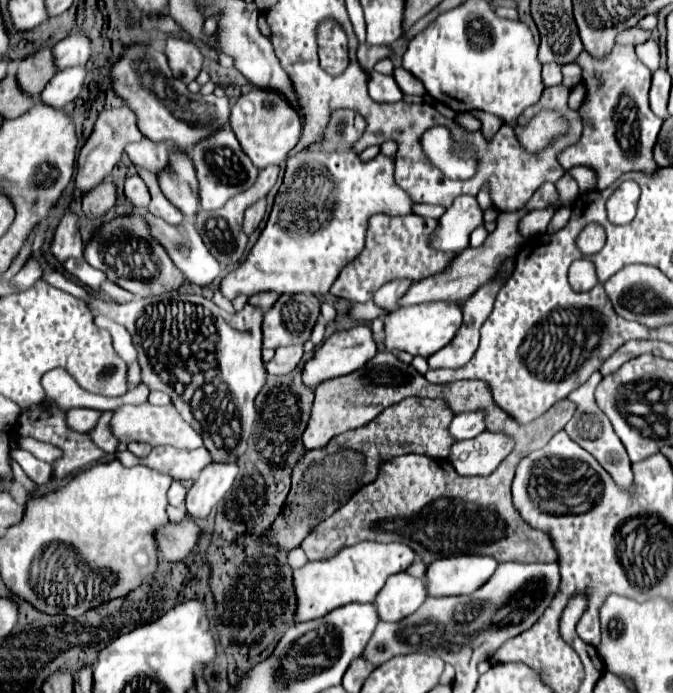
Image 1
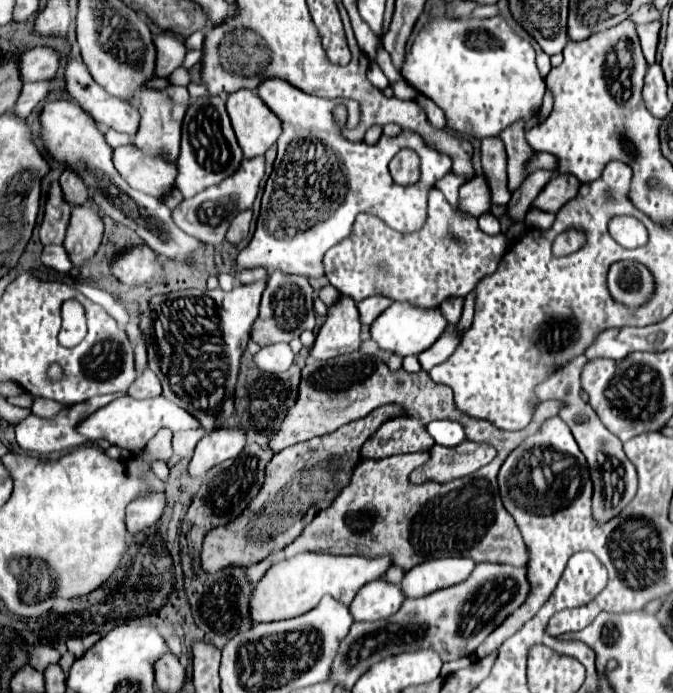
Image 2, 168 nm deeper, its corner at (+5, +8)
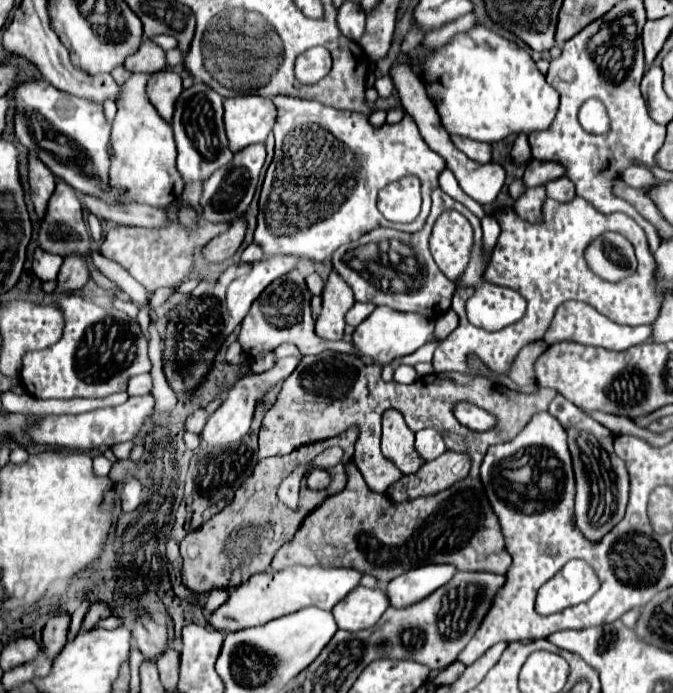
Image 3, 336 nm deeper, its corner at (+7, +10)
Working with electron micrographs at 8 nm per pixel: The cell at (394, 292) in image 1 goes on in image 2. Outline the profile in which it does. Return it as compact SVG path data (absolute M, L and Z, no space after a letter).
M371 295L371 297L363 299L363 301L359 301L357 309L361 313L361 323L371 325L391 303L393 301L387 299L387 297L383 297L383 295Z

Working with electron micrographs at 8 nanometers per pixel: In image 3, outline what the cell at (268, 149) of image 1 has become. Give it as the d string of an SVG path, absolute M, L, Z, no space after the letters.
M239 95L225 99L225 133L233 153L247 145L263 143L275 123L275 105L259 95Z

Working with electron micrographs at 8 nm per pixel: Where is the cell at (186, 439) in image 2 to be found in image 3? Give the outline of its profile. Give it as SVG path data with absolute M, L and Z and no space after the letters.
M197 409L195 413L191 413L189 417L187 417L187 431L193 431L193 433L201 433L203 431L203 427L205 427L205 423L207 423L207 411L205 409Z

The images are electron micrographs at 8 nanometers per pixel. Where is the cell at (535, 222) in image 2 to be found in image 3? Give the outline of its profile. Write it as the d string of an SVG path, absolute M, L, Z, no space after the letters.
M545 185L535 187L535 189L527 189L517 201L515 201L515 211L521 219L527 221L537 221L541 215L541 205L545 201Z

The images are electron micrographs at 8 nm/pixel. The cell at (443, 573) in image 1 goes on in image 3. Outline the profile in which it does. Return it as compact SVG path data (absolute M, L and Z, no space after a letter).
M423 565L411 569L387 585L389 603L391 607L397 609L409 607L431 595L441 585L445 585L453 575L455 575L453 565Z

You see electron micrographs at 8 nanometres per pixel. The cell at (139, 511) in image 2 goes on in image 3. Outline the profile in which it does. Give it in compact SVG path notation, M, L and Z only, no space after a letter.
M131 479L127 483L123 483L123 489L121 489L121 511L129 513L129 511L135 511L141 503L141 483L137 479Z

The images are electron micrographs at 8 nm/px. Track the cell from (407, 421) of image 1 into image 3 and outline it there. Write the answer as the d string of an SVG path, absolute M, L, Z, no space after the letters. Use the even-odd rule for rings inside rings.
M349 429L341 433L339 437L309 443L297 447L293 453L283 455L283 457L267 457L261 459L253 471L253 475L237 489L233 501L217 513L213 519L209 519L203 527L197 531L189 533L181 541L181 557L183 557L183 567L181 567L181 583L195 593L209 593L213 589L233 589L239 587L247 577L259 571L267 571L273 555L281 545L291 541L305 521L305 517L317 509L325 499L341 493L341 489L347 483L345 475L345 463L351 461L353 457L353 443L357 437L357 429ZM329 447L341 447L343 449L343 459L339 465L331 467L329 473L333 477L331 485L325 491L311 491L305 485L305 477L301 481L301 499L299 499L299 509L291 511L287 505L283 505L277 499L277 489L281 481L291 475L291 471L299 465L309 465L319 453L323 453Z

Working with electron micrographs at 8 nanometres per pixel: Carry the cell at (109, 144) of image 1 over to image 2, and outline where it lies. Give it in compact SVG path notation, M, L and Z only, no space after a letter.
M71 169L63 171L59 183L61 183L63 195L65 195L65 199L69 203L87 203L87 199L89 199L87 187L85 187L83 179L75 171L71 171Z

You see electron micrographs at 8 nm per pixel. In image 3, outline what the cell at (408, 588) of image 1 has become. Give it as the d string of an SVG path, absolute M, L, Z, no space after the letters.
M357 587L353 593L349 593L349 597L345 597L345 601L339 601L331 613L337 619L339 629L355 633L375 625L387 607L389 599L383 589Z

